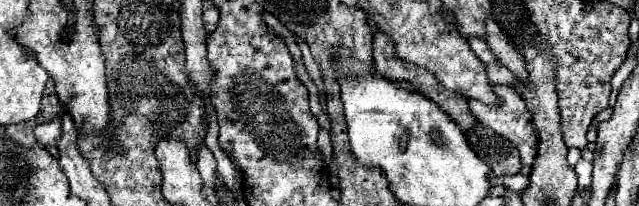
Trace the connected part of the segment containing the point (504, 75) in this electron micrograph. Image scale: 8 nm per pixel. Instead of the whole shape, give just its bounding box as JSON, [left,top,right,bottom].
[486,63,518,85]

